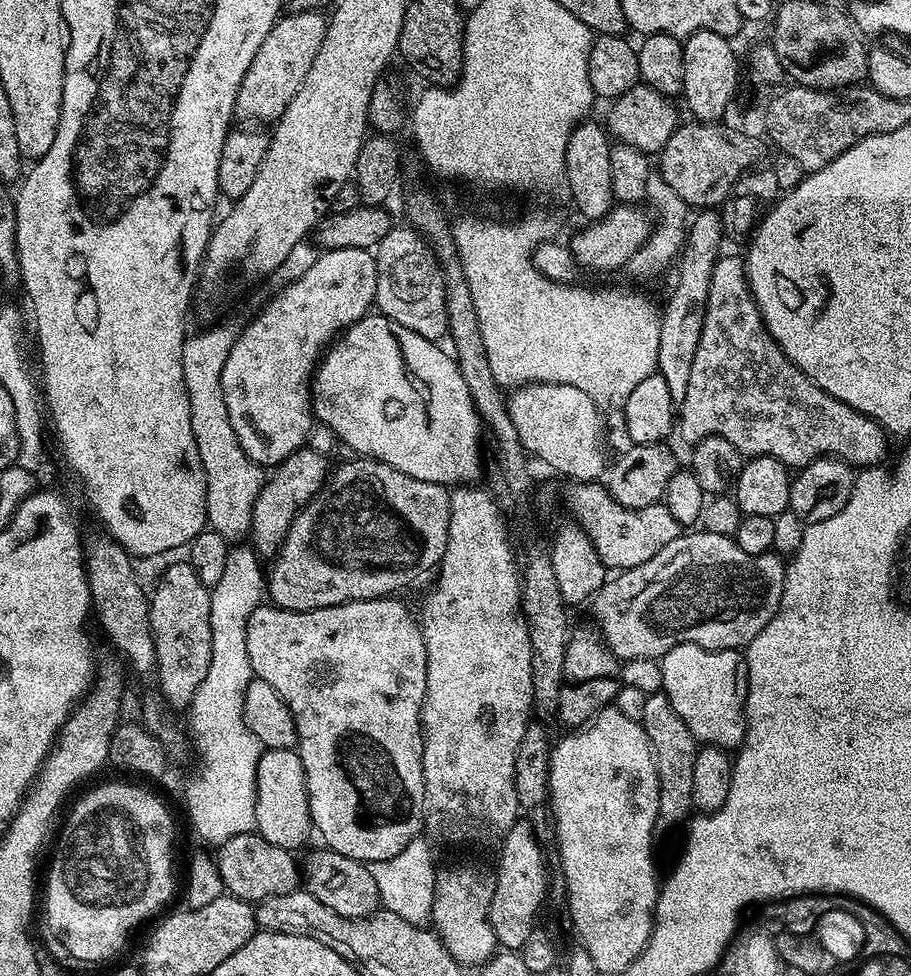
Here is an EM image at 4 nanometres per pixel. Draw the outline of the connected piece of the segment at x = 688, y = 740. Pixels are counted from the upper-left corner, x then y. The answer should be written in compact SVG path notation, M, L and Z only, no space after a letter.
M662 690L653 692L646 698L646 706L642 709L640 723L644 725L646 738L650 738L652 756L656 759L659 823L661 825L682 823L683 825L694 812L692 807L694 762L698 751L698 741L690 734L686 722L682 722L682 718L674 714L674 706L670 706L670 698L666 698Z

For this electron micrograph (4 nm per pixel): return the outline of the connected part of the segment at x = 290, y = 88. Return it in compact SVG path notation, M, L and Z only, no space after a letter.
M316 10L281 15L270 34L266 34L262 46L258 46L258 54L254 54L254 62L250 62L246 78L242 78L236 99L235 119L255 122L260 126L268 126L279 120L286 106L290 106L290 98L298 94L298 86L306 82L306 74L310 74L310 66L314 66L314 58L318 58L318 50L322 47L322 38L327 29L327 19Z

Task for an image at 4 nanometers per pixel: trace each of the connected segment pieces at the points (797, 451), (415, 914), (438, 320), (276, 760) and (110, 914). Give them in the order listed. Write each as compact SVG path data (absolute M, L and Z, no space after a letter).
M727 254L712 267L702 338L694 366L690 366L686 398L678 405L678 436L679 432L685 445L697 444L707 436L721 436L734 442L745 457L778 458L792 470L821 458L876 466L890 443L878 422L826 394L786 358L764 327L756 299L748 289L744 260Z
M417 838L398 850L394 858L373 860L368 864L370 874L374 874L374 883L378 885L383 911L398 914L398 918L406 918L406 922L411 924L424 926L431 921L438 871L438 864L432 861L431 846L427 839Z
M393 226L374 249L376 258L375 307L387 320L422 334L427 340L443 341L448 334L444 275L428 241L411 226Z
M269 748L261 751L258 770L256 771L256 805L254 806L256 815L255 831L266 842L274 846L282 846L289 850L297 850L308 840L308 835L313 835L312 815L310 814L310 802L308 801L308 791L306 790L306 770L302 766L302 758L296 748L286 750L274 750Z
M100 784L97 788L92 788L88 793L85 794L84 797L81 798L80 801L77 802L76 805L72 808L72 813L68 816L68 821L64 824L64 829L60 832L60 845L56 848L56 857L52 860L52 869L48 872L48 893L43 893L42 896L42 908L44 904L44 908L48 911L48 932L51 935L56 936L58 938L58 942L62 942L62 946L64 947L65 953L69 957L73 956L76 960L108 960L112 955L115 954L116 951L119 950L120 947L123 946L124 943L128 940L128 935L131 934L132 931L135 930L136 927L139 926L140 923L143 922L147 916L152 916L156 911L159 910L160 907L163 906L164 903L167 902L168 899L172 896L172 839L176 836L176 828L172 825L172 816L168 813L168 808L163 804L162 801L159 800L158 797L155 796L152 792L147 792L144 788L139 788L136 784Z

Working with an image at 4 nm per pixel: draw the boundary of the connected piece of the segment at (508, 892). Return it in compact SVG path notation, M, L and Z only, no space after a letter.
M517 822L517 824L508 831L507 835L504 836L504 839L498 846L498 851L500 851L500 861L498 861L496 864L496 878L494 877L494 883L492 885L493 900L490 902L489 918L490 926L493 928L494 934L496 935L496 943L501 949L504 950L519 950L519 948L524 945L526 942L526 937L530 935L530 930L537 927L538 920L536 920L536 915L539 914L540 907L542 907L544 904L544 896L546 900L546 893L550 888L550 879L548 880L547 874L544 873L544 852L542 849L540 849L540 844L538 841L536 841L536 836L534 833L532 833L531 826L524 823L525 822Z

